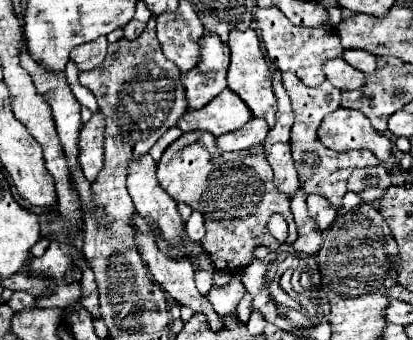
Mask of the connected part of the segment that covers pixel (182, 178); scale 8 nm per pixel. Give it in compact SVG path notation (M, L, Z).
M209 132L181 134L181 138L163 152L157 164L157 178L171 198L187 202L193 210L203 214L207 234L201 244L213 258L217 270L233 272L233 268L247 266L253 260L253 248L259 244L265 244L271 250L281 244L267 232L267 220L273 212L283 214L289 224L285 244L293 244L297 238L289 198L273 186L273 172L261 144L239 152L223 152Z

